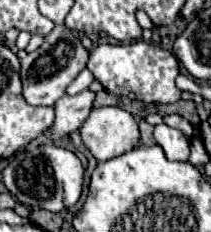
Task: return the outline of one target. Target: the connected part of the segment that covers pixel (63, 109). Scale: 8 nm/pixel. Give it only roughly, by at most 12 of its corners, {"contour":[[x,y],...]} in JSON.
{"contour":[[91,90],[63,96],[55,122],[25,150],[79,130],[93,110]]}

